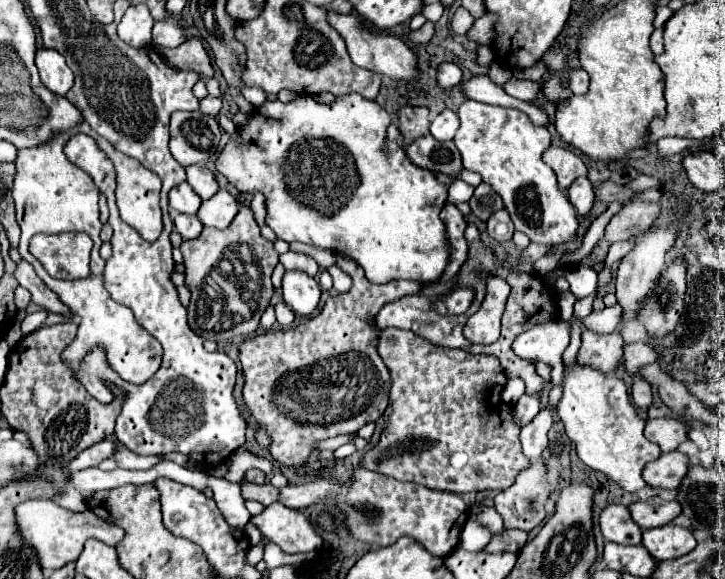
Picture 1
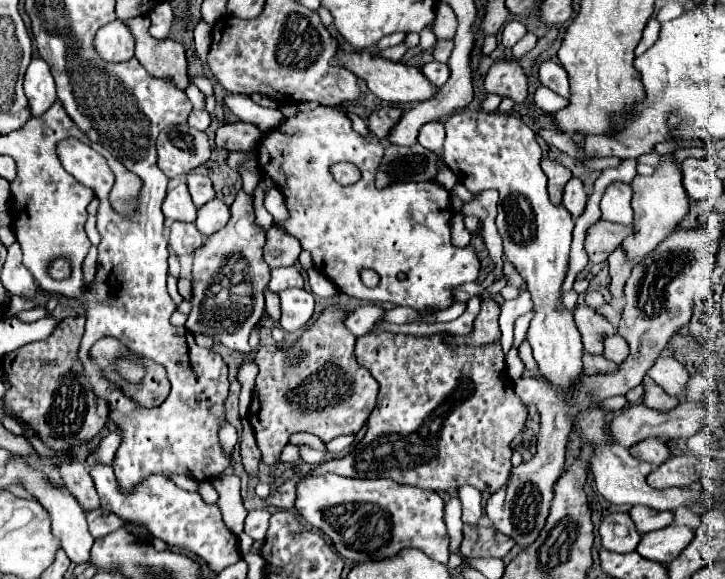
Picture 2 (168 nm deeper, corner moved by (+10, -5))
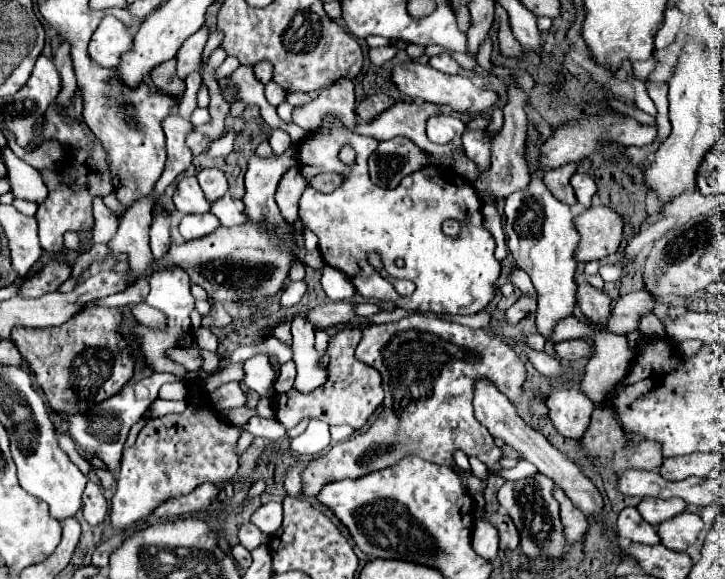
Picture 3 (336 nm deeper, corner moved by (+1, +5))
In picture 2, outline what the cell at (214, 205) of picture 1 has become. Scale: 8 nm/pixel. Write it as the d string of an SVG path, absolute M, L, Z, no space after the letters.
M212 199L204 207L198 209L196 227L204 237L208 237L208 235L220 231L228 223L228 219L230 219L228 205L224 201L220 201L220 199Z

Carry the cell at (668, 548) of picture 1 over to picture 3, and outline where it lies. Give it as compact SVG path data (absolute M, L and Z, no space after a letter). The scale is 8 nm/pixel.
M683 511L679 515L675 515L673 519L663 521L657 527L657 533L661 537L661 543L667 549L673 551L687 551L687 547L695 545L695 541L699 539L699 533L703 529L703 521L699 515Z

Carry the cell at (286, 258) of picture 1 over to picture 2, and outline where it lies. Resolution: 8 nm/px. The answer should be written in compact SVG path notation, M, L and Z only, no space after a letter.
M280 267L280 269L272 269L272 281L268 287L272 293L280 293L280 291L290 289L290 287L302 289L304 279L296 267Z

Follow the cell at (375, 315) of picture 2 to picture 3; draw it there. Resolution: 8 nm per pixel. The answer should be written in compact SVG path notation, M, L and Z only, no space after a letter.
M337 301L337 303L325 303L315 307L307 313L307 319L315 327L329 327L339 325L355 319L355 303L353 301Z

